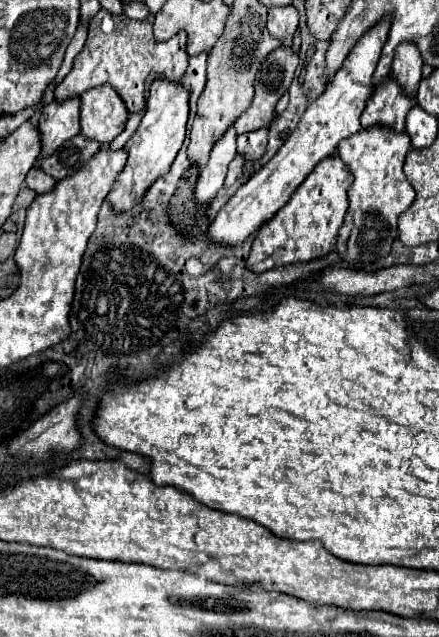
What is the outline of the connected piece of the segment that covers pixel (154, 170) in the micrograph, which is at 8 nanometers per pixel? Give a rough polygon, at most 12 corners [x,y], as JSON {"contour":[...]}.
{"contour":[[150,85],[128,163],[108,197],[116,213],[142,201],[184,143],[188,91]]}

